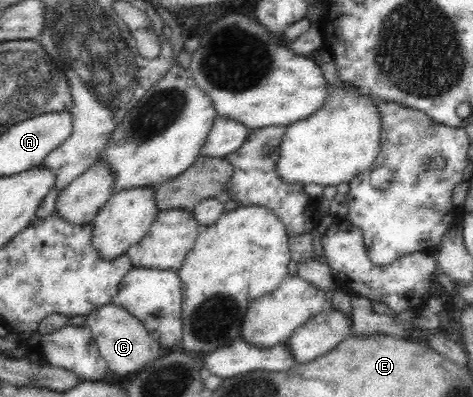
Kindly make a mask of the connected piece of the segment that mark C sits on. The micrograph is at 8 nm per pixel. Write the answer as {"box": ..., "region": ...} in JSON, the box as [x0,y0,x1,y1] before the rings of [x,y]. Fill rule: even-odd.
{"box":[85,303,161,376],"region":[[[109,303],[96,308],[87,315],[85,324],[90,326],[93,340],[107,362],[108,370],[115,374],[125,376],[137,372],[147,362],[161,356],[161,345],[149,334],[145,325],[119,305]]]}

